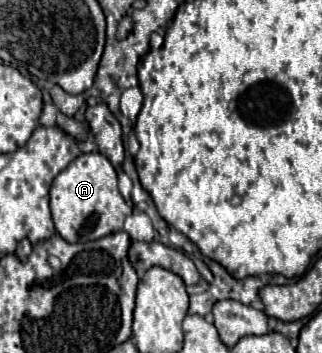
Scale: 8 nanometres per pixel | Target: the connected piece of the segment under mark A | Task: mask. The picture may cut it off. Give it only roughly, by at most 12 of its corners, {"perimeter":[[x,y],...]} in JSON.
{"perimeter":[[78,155],[56,175],[50,209],[68,243],[122,231],[132,213],[112,163]]}

